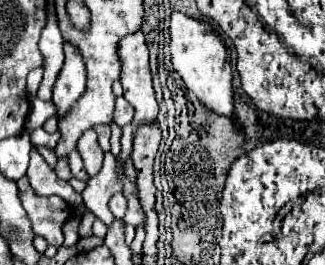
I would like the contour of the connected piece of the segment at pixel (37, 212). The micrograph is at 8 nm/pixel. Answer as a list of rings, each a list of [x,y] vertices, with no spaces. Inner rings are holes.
[[[23,176],[19,182],[21,204],[31,220],[33,232],[43,236],[51,246],[63,246],[63,224],[69,218],[69,208],[59,196],[39,196],[29,184],[29,178]]]

